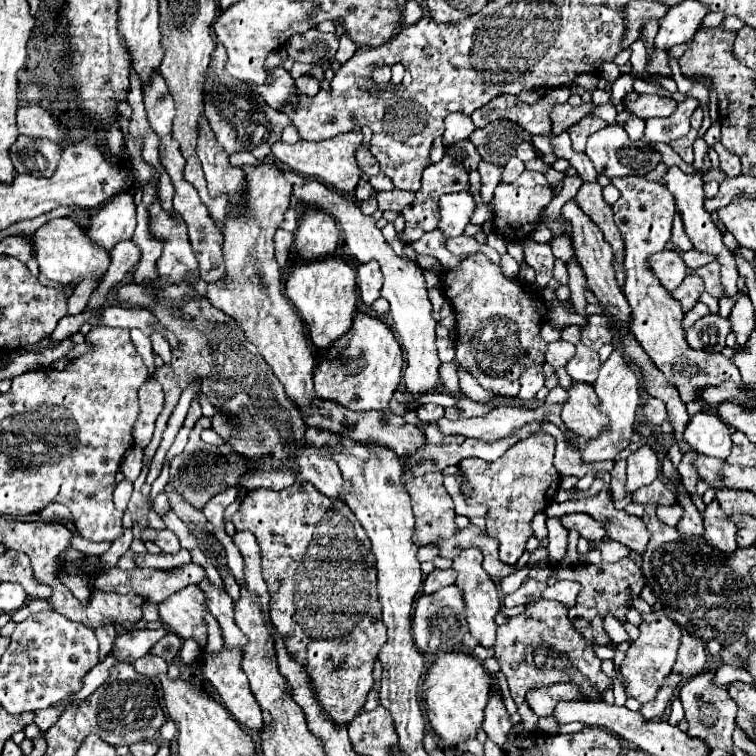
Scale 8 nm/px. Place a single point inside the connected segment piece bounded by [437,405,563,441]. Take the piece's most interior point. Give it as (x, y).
(496, 424)

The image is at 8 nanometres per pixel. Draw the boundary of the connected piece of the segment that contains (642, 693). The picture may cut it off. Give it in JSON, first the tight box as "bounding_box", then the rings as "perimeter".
{"bounding_box":[619,613,681,703],"perimeter":[[[649,613],[649,615],[643,615],[643,623],[639,625],[639,631],[641,635],[637,641],[631,643],[619,671],[625,681],[627,697],[637,699],[639,703],[647,703],[657,695],[657,689],[663,685],[663,679],[671,673],[671,667],[677,655],[677,647],[679,647],[679,639],[681,639],[681,629],[667,615]]]}

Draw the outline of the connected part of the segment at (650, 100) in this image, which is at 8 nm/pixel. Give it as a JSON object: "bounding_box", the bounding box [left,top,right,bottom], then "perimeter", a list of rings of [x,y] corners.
{"bounding_box":[623,91,675,121],"perimeter":[[[635,91],[627,93],[623,97],[623,107],[637,115],[639,119],[647,121],[651,117],[669,117],[675,113],[675,103],[671,97],[661,97],[661,95],[639,95]]]}

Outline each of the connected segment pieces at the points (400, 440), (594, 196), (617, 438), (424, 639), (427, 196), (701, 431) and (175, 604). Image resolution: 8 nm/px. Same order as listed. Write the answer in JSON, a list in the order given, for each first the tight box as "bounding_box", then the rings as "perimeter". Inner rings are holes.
[{"bounding_box":[303,401,425,457],"perimeter":[[[327,401],[327,411],[331,411],[331,419],[303,419],[309,427],[331,427],[331,431],[335,431],[335,427],[339,427],[339,423],[343,419],[351,419],[351,423],[355,423],[355,431],[351,431],[351,439],[355,441],[363,441],[363,439],[379,439],[379,443],[387,443],[387,447],[391,447],[399,457],[405,457],[405,455],[411,455],[415,453],[419,447],[425,447],[425,435],[405,423],[403,417],[397,417],[393,415],[391,411],[347,411],[343,405],[339,403],[333,403],[333,401]]]},{"bounding_box":[575,183,625,283],"perimeter":[[[583,183],[575,203],[597,223],[597,227],[603,231],[605,241],[611,245],[613,249],[613,267],[617,271],[617,279],[619,283],[623,283],[625,279],[625,267],[623,267],[623,259],[625,259],[625,243],[623,237],[613,221],[613,211],[611,207],[603,201],[601,197],[601,185],[599,183]]]},{"bounding_box":[581,347,639,463],"perimeter":[[[615,347],[611,357],[601,365],[599,377],[593,383],[593,389],[599,399],[599,411],[609,419],[609,425],[605,431],[601,431],[599,437],[587,441],[585,449],[581,451],[581,461],[583,463],[595,463],[595,461],[607,461],[607,459],[613,461],[619,451],[631,445],[631,435],[635,433],[635,411],[639,405],[639,371],[625,361],[621,347]]]},{"bounding_box":[413,585,469,655],"perimeter":[[[455,585],[443,587],[431,595],[421,595],[417,599],[415,613],[413,613],[413,641],[419,651],[433,653],[433,655],[447,653],[461,645],[461,639],[467,631],[469,627],[463,615],[463,593]]]},{"bounding_box":[402,155,469,243],"perimeter":[[[445,155],[443,161],[435,163],[435,165],[429,165],[425,167],[423,171],[423,179],[421,179],[421,189],[415,193],[415,199],[411,201],[411,205],[407,205],[405,209],[421,209],[421,211],[403,211],[403,217],[405,217],[405,228],[402,232],[403,240],[409,243],[415,242],[420,239],[425,232],[435,229],[439,222],[439,207],[437,207],[437,201],[441,195],[445,193],[455,193],[455,191],[465,191],[469,187],[469,181],[467,181],[467,169],[457,163],[453,157]]]},{"bounding_box":[683,411,733,459],"perimeter":[[[703,411],[691,417],[683,435],[687,443],[691,443],[691,447],[695,447],[695,451],[703,455],[727,459],[731,453],[733,443],[731,443],[729,427],[709,411]]]},{"bounding_box":[159,585,207,643],"perimeter":[[[187,585],[181,591],[159,603],[159,615],[171,631],[183,639],[195,639],[197,643],[207,641],[207,625],[203,621],[205,595],[197,585]]]}]

